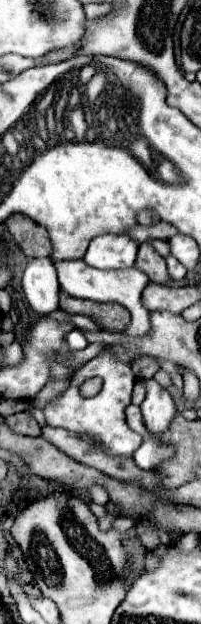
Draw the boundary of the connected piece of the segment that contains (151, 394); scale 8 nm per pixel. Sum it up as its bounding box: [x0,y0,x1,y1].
[140,379,176,435]

